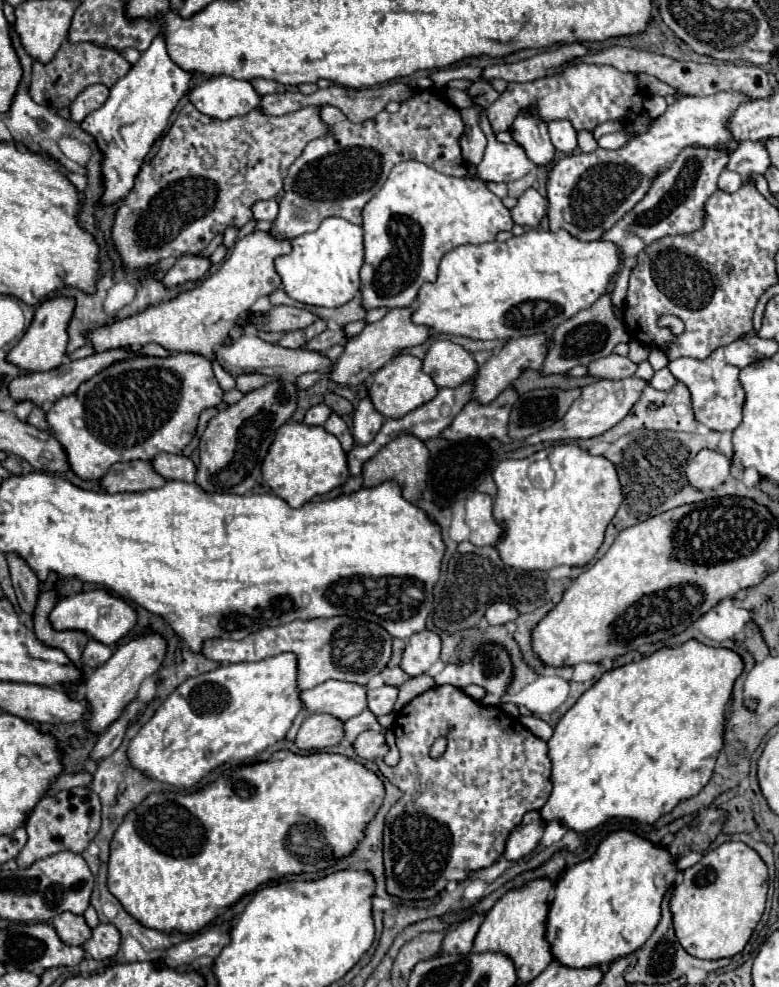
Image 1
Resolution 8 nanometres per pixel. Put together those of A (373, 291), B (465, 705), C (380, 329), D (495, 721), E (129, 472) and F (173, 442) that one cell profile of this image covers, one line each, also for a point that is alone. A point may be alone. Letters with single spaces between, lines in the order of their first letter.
A
B D
C
E
F

